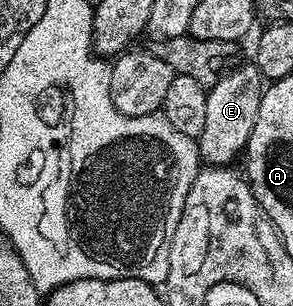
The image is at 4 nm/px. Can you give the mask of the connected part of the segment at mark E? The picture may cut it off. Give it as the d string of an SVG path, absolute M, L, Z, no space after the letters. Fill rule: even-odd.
M253 64L236 65L217 80L217 84L210 86L205 100L205 128L201 128L199 143L199 157L207 166L230 167L239 154L244 153L247 141L253 132L253 124L257 124L257 108L261 108L261 96L265 89L265 79Z

